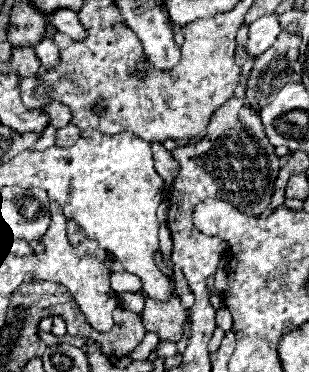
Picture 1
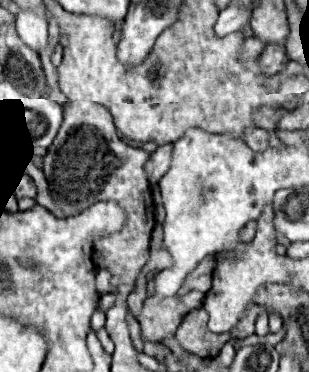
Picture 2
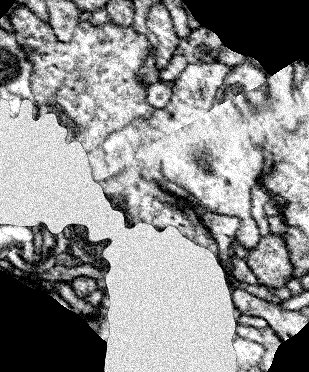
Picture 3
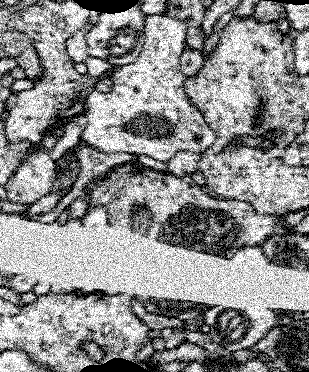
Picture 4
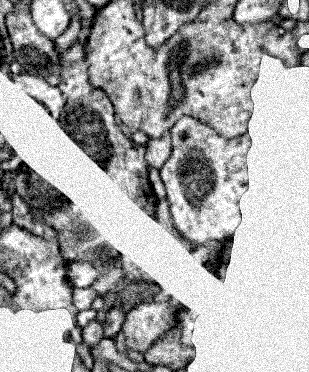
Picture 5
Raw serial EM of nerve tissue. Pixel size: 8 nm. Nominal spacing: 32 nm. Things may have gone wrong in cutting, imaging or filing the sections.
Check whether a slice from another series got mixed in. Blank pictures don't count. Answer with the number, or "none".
none

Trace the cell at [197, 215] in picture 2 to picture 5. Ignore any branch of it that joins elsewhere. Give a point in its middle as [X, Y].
[208, 180]

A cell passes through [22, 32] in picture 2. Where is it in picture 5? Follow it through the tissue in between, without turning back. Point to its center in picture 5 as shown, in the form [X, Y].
[49, 14]

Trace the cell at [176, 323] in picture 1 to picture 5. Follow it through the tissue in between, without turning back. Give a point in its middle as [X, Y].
[148, 323]

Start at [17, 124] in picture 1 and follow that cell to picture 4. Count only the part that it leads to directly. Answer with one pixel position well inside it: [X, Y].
[229, 0]

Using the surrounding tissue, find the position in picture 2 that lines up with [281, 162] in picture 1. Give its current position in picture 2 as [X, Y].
[40, 163]

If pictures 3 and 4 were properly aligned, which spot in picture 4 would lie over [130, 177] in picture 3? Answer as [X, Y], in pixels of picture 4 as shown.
[192, 186]

